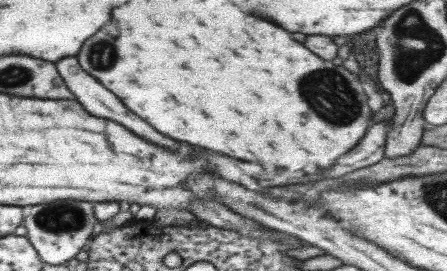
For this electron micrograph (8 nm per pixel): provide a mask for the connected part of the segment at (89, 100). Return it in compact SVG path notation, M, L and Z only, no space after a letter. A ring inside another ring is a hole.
M64 58L64 60L60 60L56 66L58 66L60 76L62 76L64 82L68 84L68 88L76 94L76 100L84 106L86 112L90 112L90 114L94 114L94 116L98 116L98 118L114 120L114 122L126 126L126 128L128 128L130 132L134 132L136 136L140 136L140 138L144 138L144 140L148 140L148 142L152 142L152 144L156 144L156 146L164 146L164 148L168 148L168 150L172 150L172 152L178 150L180 144L178 144L176 140L170 140L170 138L162 136L162 134L156 132L148 122L144 122L144 120L138 118L134 112L130 112L110 90L104 90L104 86L102 86L96 78L92 78L90 74L86 74L86 72L80 68L80 64L76 62L76 58Z

